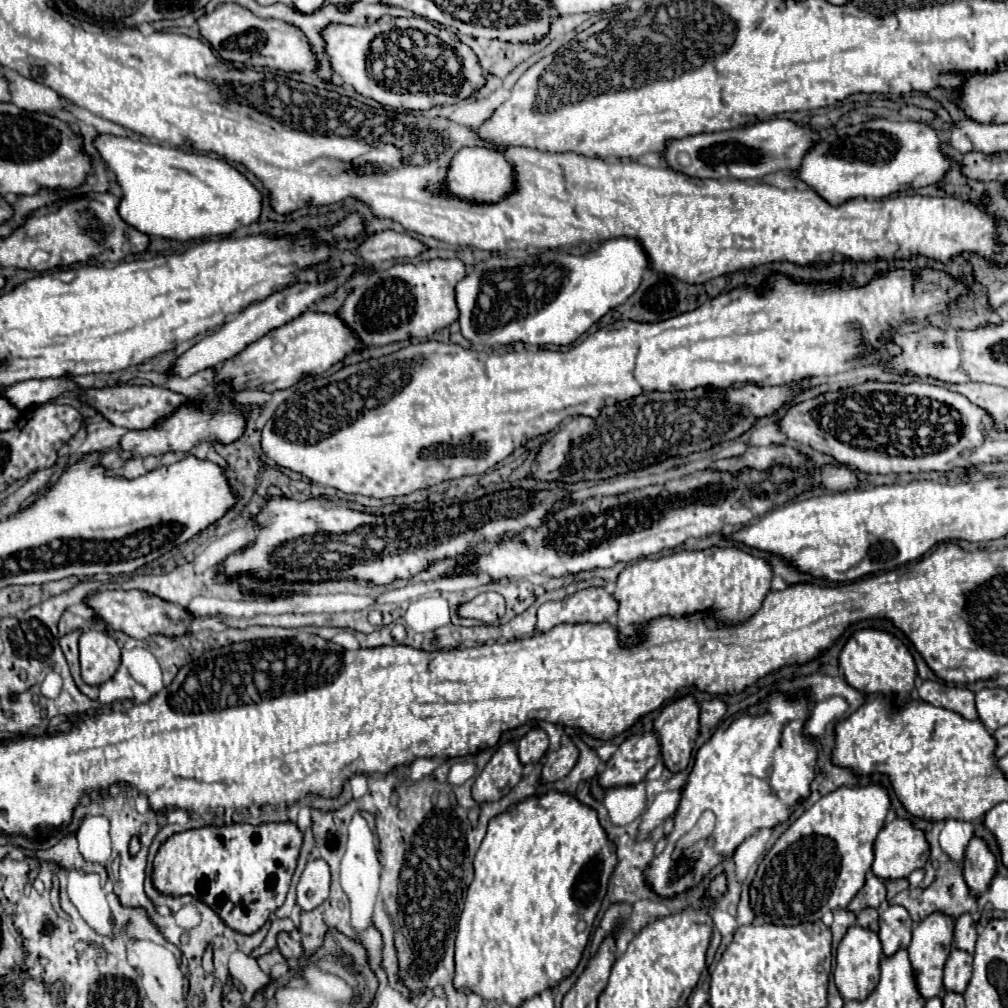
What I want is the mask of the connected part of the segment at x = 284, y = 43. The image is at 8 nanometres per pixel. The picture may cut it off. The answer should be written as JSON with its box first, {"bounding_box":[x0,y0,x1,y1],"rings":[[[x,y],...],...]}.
{"bounding_box":[196,4,318,72],"rings":[[[222,4],[212,14],[202,14],[196,20],[200,34],[210,42],[220,58],[230,62],[250,62],[252,66],[268,66],[284,72],[312,72],[318,68],[316,58],[304,40],[304,34],[282,20],[264,20],[240,8],[240,4]]]}

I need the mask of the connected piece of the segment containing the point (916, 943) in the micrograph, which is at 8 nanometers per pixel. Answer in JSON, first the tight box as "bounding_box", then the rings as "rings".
{"bounding_box":[908,912,954,998],"rings":[[[932,912],[928,918],[924,918],[920,924],[916,924],[916,928],[912,932],[912,942],[908,946],[908,954],[910,954],[910,962],[916,970],[918,990],[924,998],[944,994],[942,968],[944,968],[946,958],[952,950],[952,938],[954,938],[954,920],[948,914],[942,914],[942,912]]]}

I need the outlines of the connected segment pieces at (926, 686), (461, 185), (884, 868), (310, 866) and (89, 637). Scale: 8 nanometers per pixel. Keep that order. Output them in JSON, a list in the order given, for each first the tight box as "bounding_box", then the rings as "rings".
[{"bounding_box":[918,680,978,720],"rings":[[[924,680],[922,686],[918,688],[918,696],[924,702],[930,702],[934,706],[942,706],[942,708],[960,712],[968,720],[978,718],[978,712],[974,706],[974,692],[968,688],[958,688],[958,686],[948,686],[944,682]]]},{"bounding_box":[446,148,514,204],"rings":[[[462,148],[450,162],[446,190],[454,196],[484,204],[484,202],[502,200],[508,192],[512,192],[512,188],[514,188],[514,172],[512,166],[504,160],[504,154],[500,150]]]},{"bounding_box":[872,818,930,880],"rings":[[[894,818],[890,824],[882,828],[876,840],[876,850],[874,850],[874,864],[872,872],[880,880],[890,880],[890,878],[906,878],[910,872],[922,868],[930,856],[930,846],[922,830],[918,830],[910,820],[906,818]]]},{"bounding_box":[298,858,330,910],"rings":[[[314,858],[308,860],[300,882],[298,882],[298,904],[302,910],[312,910],[328,898],[330,888],[330,868],[326,860]]]},{"bounding_box":[80,630,120,684],"rings":[[[84,630],[80,634],[80,666],[86,684],[104,684],[114,676],[118,664],[120,648],[110,634],[102,630]]]}]

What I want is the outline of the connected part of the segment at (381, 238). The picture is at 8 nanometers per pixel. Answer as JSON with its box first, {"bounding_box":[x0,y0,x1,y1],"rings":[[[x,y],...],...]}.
{"bounding_box":[360,230,426,264],"rings":[[[392,230],[370,234],[360,244],[360,256],[372,264],[392,260],[392,258],[404,258],[404,256],[412,258],[422,250],[426,250],[424,244],[420,244],[408,234],[398,234]]]}

